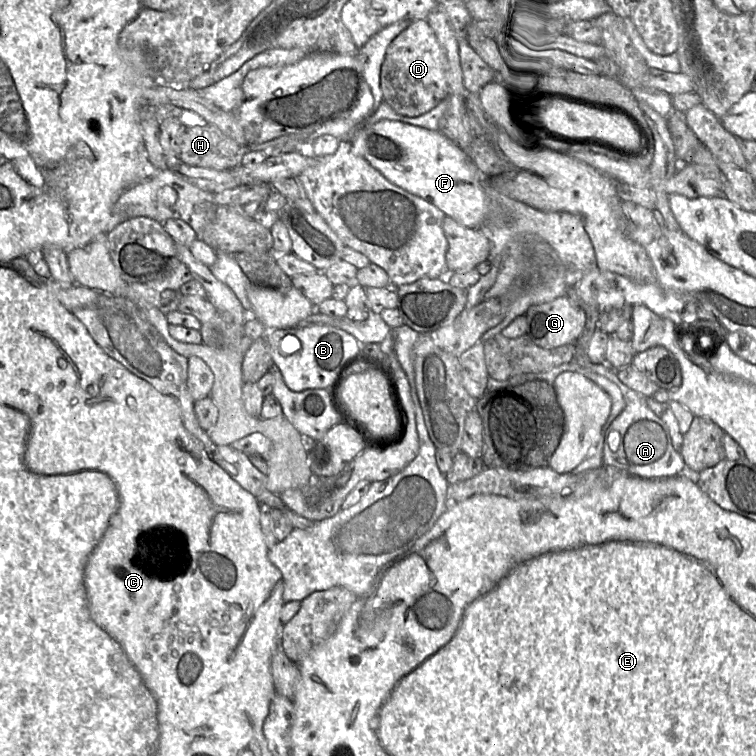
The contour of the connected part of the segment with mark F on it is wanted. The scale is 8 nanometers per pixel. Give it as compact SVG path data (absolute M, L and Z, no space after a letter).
M380 120L352 136L354 153L364 157L386 179L426 200L459 224L480 229L490 211L490 185L474 161L439 130Z

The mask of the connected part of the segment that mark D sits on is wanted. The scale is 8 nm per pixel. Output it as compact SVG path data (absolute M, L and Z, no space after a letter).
M412 20L387 48L380 73L384 101L408 117L432 110L449 96L448 67L446 52L431 26L426 20Z

